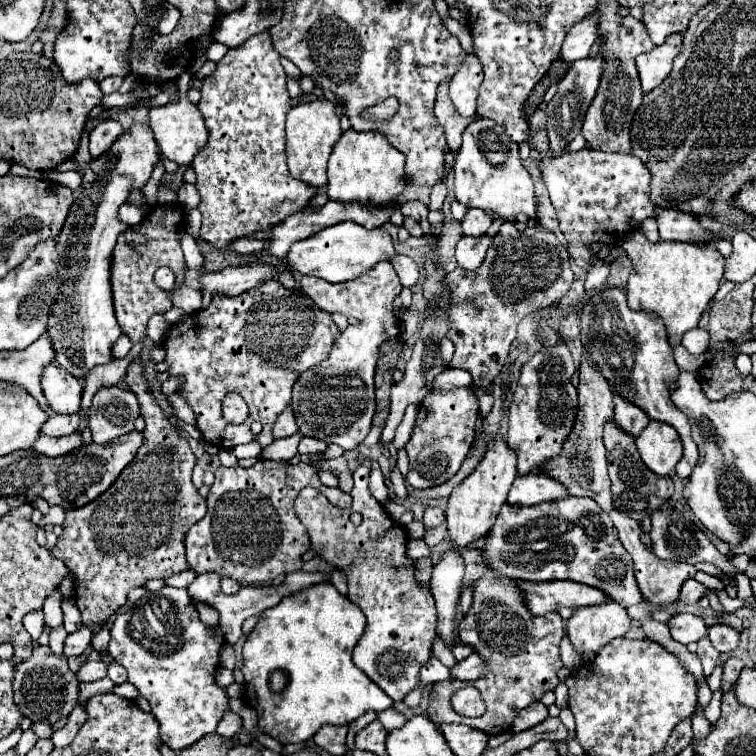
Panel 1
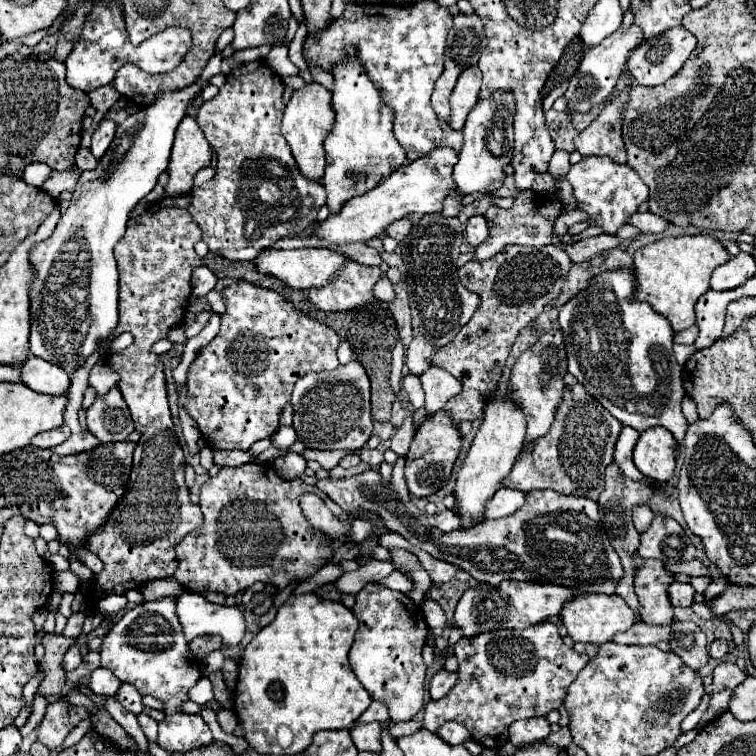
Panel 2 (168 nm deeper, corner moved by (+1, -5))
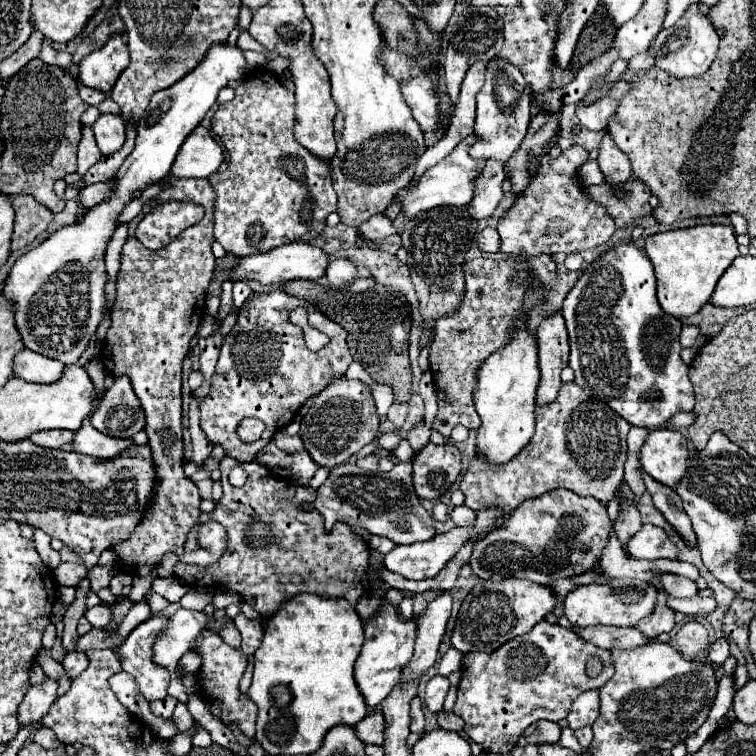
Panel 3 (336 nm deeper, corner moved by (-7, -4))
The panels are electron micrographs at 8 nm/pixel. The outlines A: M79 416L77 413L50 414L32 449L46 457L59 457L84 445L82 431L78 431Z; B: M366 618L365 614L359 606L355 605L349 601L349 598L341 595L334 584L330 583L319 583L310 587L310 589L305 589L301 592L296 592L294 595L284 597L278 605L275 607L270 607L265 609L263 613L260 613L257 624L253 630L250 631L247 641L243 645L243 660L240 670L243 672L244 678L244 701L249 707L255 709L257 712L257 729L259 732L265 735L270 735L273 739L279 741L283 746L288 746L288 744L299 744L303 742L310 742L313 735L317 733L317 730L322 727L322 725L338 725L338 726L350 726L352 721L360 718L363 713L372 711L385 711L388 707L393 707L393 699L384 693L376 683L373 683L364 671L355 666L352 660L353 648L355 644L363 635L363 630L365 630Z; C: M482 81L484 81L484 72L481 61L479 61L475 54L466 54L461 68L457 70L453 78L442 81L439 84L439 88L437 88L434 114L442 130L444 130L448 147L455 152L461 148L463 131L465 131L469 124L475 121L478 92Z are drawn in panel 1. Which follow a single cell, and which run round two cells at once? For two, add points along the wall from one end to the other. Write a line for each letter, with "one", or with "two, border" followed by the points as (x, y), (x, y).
A: two, border (78, 431), (56, 437), (44, 433), (40, 434)
B: one
C: two, border (450, 80), (447, 87), (450, 101), (463, 116), (474, 118)

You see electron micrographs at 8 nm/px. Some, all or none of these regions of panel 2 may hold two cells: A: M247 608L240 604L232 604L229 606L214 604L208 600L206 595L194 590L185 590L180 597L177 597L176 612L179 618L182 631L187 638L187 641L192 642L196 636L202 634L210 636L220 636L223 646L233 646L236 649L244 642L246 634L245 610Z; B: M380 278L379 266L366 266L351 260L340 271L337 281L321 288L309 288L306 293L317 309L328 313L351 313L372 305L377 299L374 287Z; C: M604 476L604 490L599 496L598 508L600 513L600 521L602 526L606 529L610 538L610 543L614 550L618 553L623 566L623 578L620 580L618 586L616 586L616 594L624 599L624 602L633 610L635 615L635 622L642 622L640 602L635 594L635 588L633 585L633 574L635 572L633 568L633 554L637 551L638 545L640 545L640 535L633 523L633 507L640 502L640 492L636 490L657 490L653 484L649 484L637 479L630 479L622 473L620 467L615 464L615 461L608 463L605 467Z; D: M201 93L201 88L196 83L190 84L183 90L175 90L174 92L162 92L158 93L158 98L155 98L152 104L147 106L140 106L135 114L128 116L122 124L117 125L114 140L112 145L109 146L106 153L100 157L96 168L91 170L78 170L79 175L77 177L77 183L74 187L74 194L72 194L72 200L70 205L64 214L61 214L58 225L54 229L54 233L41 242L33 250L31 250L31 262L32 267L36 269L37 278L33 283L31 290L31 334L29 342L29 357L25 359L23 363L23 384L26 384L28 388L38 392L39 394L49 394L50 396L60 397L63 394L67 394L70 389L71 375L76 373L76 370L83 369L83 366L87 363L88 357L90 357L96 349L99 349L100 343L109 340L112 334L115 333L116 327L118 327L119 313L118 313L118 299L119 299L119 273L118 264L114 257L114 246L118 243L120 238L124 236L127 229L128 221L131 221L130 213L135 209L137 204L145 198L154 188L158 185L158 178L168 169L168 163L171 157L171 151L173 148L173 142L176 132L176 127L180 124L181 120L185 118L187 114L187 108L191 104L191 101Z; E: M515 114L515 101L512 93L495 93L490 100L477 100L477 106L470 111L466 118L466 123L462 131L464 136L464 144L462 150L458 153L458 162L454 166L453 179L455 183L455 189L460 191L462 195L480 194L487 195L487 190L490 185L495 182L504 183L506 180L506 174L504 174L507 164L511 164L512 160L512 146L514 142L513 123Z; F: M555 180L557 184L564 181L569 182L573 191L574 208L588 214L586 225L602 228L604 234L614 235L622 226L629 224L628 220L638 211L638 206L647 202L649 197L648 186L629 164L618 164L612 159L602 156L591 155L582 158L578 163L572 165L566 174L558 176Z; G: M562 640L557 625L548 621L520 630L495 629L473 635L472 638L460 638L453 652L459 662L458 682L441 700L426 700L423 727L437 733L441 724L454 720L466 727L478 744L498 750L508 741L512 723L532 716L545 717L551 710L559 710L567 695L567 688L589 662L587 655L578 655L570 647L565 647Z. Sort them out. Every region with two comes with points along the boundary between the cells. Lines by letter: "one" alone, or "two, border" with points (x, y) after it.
A: one
B: one
C: one
D: two, border (30, 354), (59, 365), (70, 375)
E: one
F: one
G: one

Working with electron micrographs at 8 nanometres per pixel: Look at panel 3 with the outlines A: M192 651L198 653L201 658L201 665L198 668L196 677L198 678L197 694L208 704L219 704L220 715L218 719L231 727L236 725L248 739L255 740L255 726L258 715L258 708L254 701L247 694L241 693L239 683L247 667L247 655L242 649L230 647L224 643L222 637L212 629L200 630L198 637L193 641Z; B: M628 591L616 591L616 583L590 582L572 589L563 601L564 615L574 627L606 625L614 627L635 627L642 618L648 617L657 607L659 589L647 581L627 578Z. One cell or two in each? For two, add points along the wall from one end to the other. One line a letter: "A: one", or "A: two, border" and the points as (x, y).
A: one
B: one

